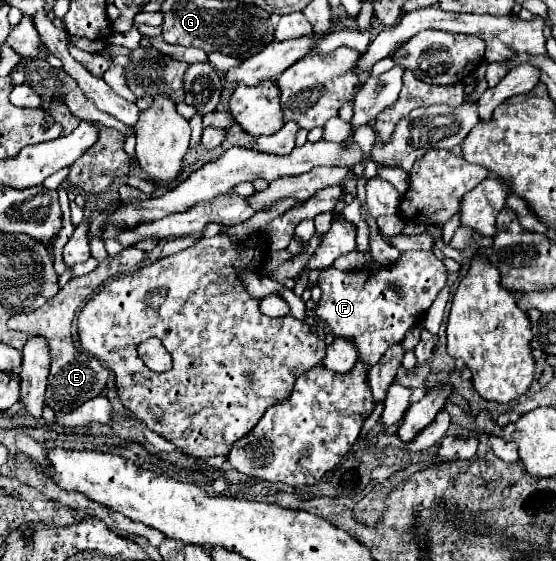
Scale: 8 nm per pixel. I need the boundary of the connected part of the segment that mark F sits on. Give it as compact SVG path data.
M432 250L402 252L400 258L396 260L396 264L380 268L380 270L364 268L364 270L344 272L344 270L336 270L334 266L328 266L328 268L320 270L318 286L322 288L322 298L316 304L314 314L320 316L322 320L326 320L326 324L330 326L330 334L334 334L334 338L350 340L358 350L358 362L362 362L370 368L384 356L384 352L390 346L404 340L406 332L418 322L418 318L434 302L438 292L446 286L446 280L448 280L448 270L446 270L444 262L434 256Z

